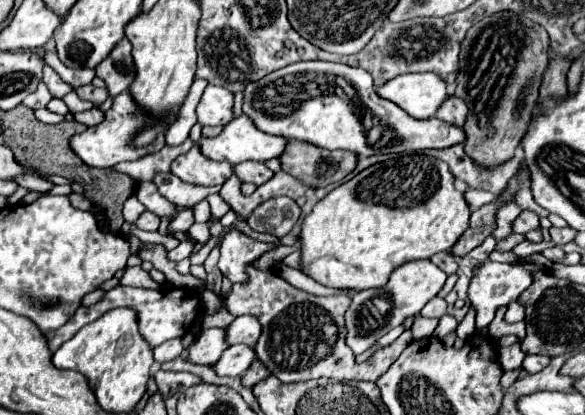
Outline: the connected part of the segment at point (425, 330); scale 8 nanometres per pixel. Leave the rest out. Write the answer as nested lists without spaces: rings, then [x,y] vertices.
[[[416,316],[414,324],[412,324],[412,336],[418,340],[418,338],[428,338],[434,334],[438,326],[438,318],[424,318],[424,316]]]

